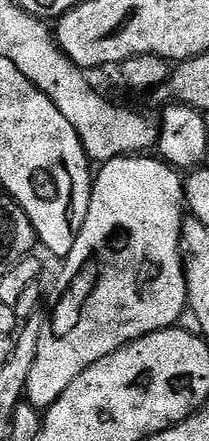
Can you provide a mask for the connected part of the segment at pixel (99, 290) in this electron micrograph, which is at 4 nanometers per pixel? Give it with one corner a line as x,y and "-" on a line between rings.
121,156
115,158
103,163
99,167
100,174
98,170
95,175
92,183
90,208
86,212
86,224
82,224
82,232
76,237
74,248
70,248
70,252
66,256
65,262
68,263
65,264
64,271
60,274
60,295
53,300
52,307
46,310
42,336
38,340
38,356
34,359
34,368
30,371
30,380
26,380
24,396
36,410
48,411
58,400
58,396
62,396
62,392
66,392
66,388
70,388
70,384
74,384
74,380
78,380
78,376
82,376
82,372
86,372
86,368
90,368
90,364
102,360
102,356
110,356
110,352
118,352
118,348
122,348
127,342
133,342
147,334
153,334
159,330
173,329
183,310
188,308
184,258
180,254
180,229
184,227
186,217
184,183
181,175
173,170
167,162
156,156
153,156
153,158
148,157
152,156

